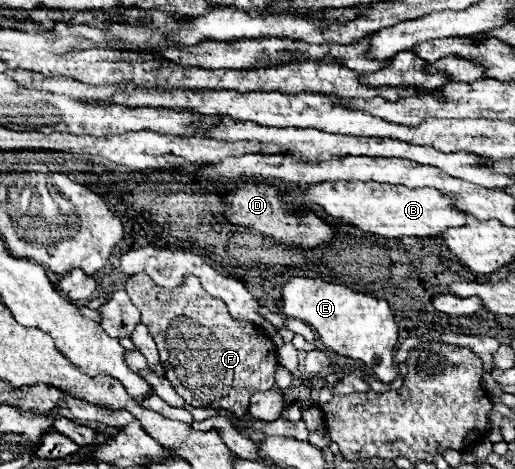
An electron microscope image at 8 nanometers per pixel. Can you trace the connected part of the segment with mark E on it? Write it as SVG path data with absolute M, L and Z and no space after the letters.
M292 278L282 290L282 300L284 314L312 326L318 332L318 340L326 346L328 352L364 362L366 368L386 384L390 384L398 376L394 362L398 324L386 300L354 292L348 286L324 282L318 278Z

